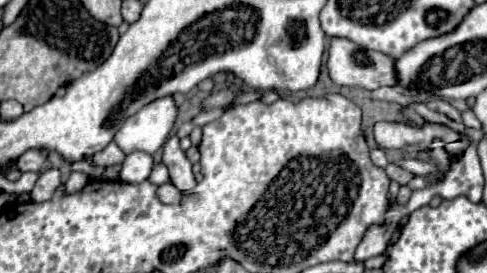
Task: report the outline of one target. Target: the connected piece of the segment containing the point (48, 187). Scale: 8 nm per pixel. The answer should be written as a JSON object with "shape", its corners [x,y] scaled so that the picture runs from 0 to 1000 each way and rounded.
{"shape":[[[117,615],[88,630],[84,652],[76,659],[72,689],[64,696],[64,733],[68,740],[92,740],[92,733],[101,733],[113,711],[121,674],[125,674],[125,659],[121,659],[121,623]]]}

